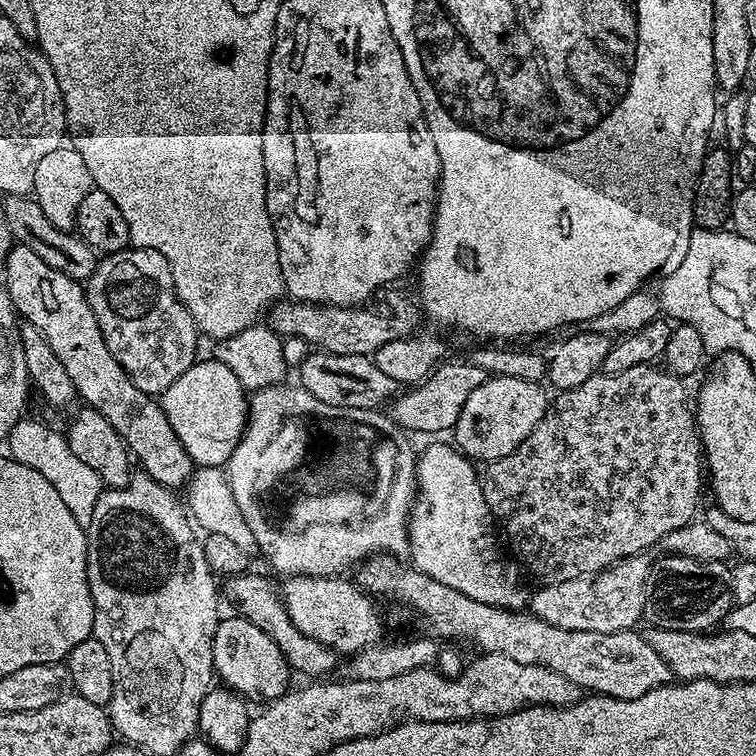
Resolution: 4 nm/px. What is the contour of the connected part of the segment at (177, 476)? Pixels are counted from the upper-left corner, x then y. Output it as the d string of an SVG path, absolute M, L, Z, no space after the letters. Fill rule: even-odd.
M13 243L2 272L3 291L8 293L17 313L48 340L50 349L54 350L65 366L66 373L76 387L77 397L81 401L84 399L83 403L87 407L98 410L98 414L102 414L102 418L114 426L137 465L148 460L152 468L148 468L146 474L154 478L154 482L173 490L183 489L192 479L194 471L190 454L186 454L182 442L178 442L178 434L171 432L172 427L161 401L138 390L138 386L130 382L126 370L118 366L114 354L106 350L106 338L102 338L102 330L98 330L98 318L94 318L94 310L90 310L85 285L62 274L62 270L46 266L46 262L42 262L42 258L38 258L30 246L17 243ZM144 432L165 432L165 436L148 437Z

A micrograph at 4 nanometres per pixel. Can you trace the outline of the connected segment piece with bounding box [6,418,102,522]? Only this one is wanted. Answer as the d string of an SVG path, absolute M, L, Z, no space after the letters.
M21 418L10 430L6 441L7 455L11 459L22 462L22 466L30 466L30 470L38 470L54 490L62 497L62 502L69 508L70 514L81 522L87 522L94 514L94 502L98 502L102 485L100 476L82 458L78 458L70 450L68 437L63 431L55 432L48 424L43 424L40 420L28 420Z

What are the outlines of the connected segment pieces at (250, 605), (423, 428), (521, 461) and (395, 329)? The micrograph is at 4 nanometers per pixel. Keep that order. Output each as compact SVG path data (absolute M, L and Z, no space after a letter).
M252 570L229 575L227 580L227 599L229 596L234 603L240 604L239 615L245 616L250 622L254 622L254 626L258 626L266 634L270 634L270 638L278 646L278 650L282 650L284 660L293 673L305 672L308 678L320 678L323 677L320 676L323 672L328 672L335 666L336 660L338 660L337 653L333 652L331 648L322 646L314 638L302 634L302 630L298 626L294 626L277 585L275 588L266 577L255 576Z
M471 359L452 360L449 364L441 363L427 378L419 384L401 391L391 401L390 417L398 427L409 432L448 432L451 433L458 422L458 414L462 414L462 406L466 406L466 398L482 386L490 378L489 372L480 366L472 364Z
M643 364L630 366L630 370L622 370L622 374L597 374L586 378L582 386L560 392L549 403L544 416L534 426L534 430L520 445L506 458L498 458L483 469L482 483L486 506L491 510L493 517L498 521L499 527L508 535L512 543L511 555L525 569L528 568L537 576L538 581L545 585L576 579L579 576L595 576L596 573L608 568L630 555L645 553L650 546L657 545L664 535L687 523L695 521L696 507L700 504L700 476L702 480L702 445L700 434L696 427L696 417L690 407L690 400L684 397L685 381L679 376L656 364Z
M284 298L271 305L267 323L281 338L293 336L304 340L309 346L334 354L372 356L382 346L405 339L417 331L416 319L422 316L422 312L413 304L392 309L368 308L372 306L339 308L336 304L304 304L301 300Z

